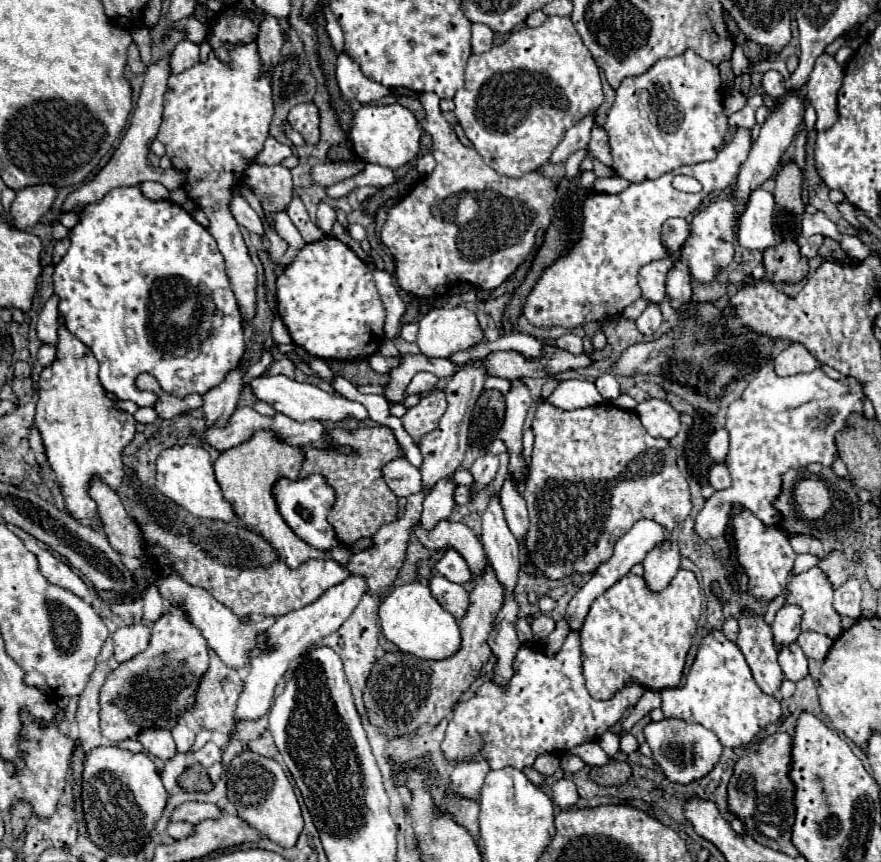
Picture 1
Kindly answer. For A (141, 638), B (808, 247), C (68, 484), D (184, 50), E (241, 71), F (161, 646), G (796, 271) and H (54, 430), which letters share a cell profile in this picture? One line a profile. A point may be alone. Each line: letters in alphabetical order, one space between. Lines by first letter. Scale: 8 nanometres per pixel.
A
B
C H
D
E
F
G

